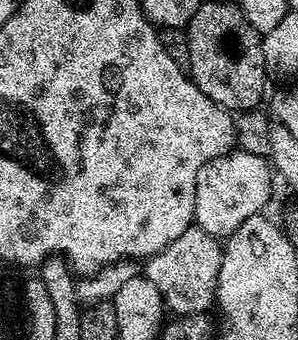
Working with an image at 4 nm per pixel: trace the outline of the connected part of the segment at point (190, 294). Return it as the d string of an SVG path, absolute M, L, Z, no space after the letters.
M191 226L177 240L146 262L145 278L158 289L165 308L175 316L209 312L215 304L216 283L221 271L223 246L213 235Z

